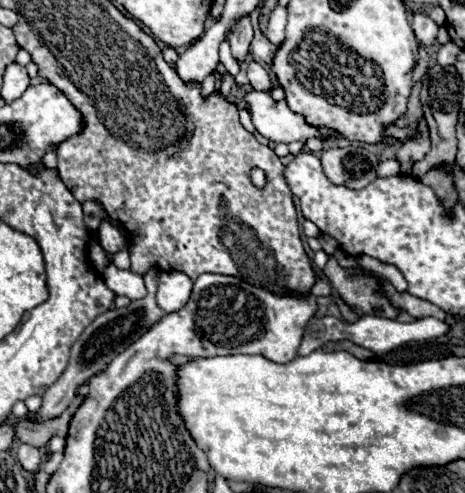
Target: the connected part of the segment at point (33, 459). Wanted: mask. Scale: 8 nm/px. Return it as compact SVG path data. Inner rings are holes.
M20 444L16 450L16 456L18 456L18 462L22 464L22 468L28 472L36 472L42 464L42 450L28 446L28 444Z

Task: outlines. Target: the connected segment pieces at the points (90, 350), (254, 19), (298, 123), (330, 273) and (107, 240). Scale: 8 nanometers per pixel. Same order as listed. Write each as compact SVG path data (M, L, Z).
M146 296L142 300L132 300L126 308L110 308L108 312L100 314L82 334L80 338L74 342L72 346L72 354L70 354L70 362L68 368L62 372L62 376L46 390L46 394L42 396L42 408L36 412L38 418L48 420L48 418L56 418L60 416L68 404L74 400L76 396L76 388L84 382L88 382L94 374L102 372L112 358L116 358L120 352L124 352L132 342L136 342L140 336L144 336L154 324L158 324L164 318L164 312L158 308L154 296Z
M258 6L254 12L250 13L251 23L254 30L254 38L250 46L250 54L253 60L263 65L263 67L269 72L270 78L272 79L272 88L277 88L280 87L280 84L274 73L271 71L270 63L273 60L276 50L278 50L278 46L272 44L268 38L262 36L262 32L259 28L259 16L260 6Z
M250 90L246 92L244 102L246 102L246 110L252 116L252 124L256 126L256 130L272 142L284 142L284 144L290 144L294 140L306 142L312 136L332 134L332 130L310 126L304 120L304 116L288 108L286 100L276 102L270 96L270 92Z
M330 256L324 266L326 278L332 282L340 298L360 316L360 314L374 314L382 318L394 320L398 316L398 310L390 306L390 302L378 294L378 284L372 276L350 276L354 274L354 268L346 270L340 268L336 258Z
M104 220L98 228L98 242L108 254L116 254L122 248L128 248L128 240L124 238L124 234L116 226L112 226L108 220Z

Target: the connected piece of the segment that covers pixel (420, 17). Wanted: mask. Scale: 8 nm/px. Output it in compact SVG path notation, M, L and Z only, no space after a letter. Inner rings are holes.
M414 12L412 16L412 30L416 34L416 38L424 44L424 46L432 46L436 42L436 32L438 26L422 12Z

